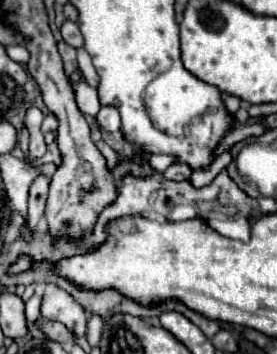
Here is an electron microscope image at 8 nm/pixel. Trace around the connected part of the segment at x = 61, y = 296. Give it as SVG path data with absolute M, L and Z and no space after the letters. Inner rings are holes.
M57 284L45 286L41 316L55 316L55 320L63 320L63 324L67 324L67 328L71 328L77 336L85 334L87 324L85 308Z

